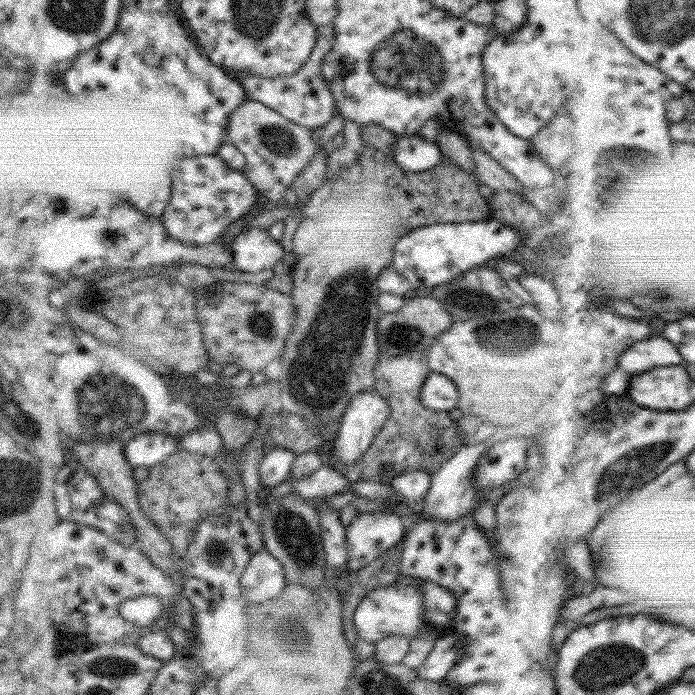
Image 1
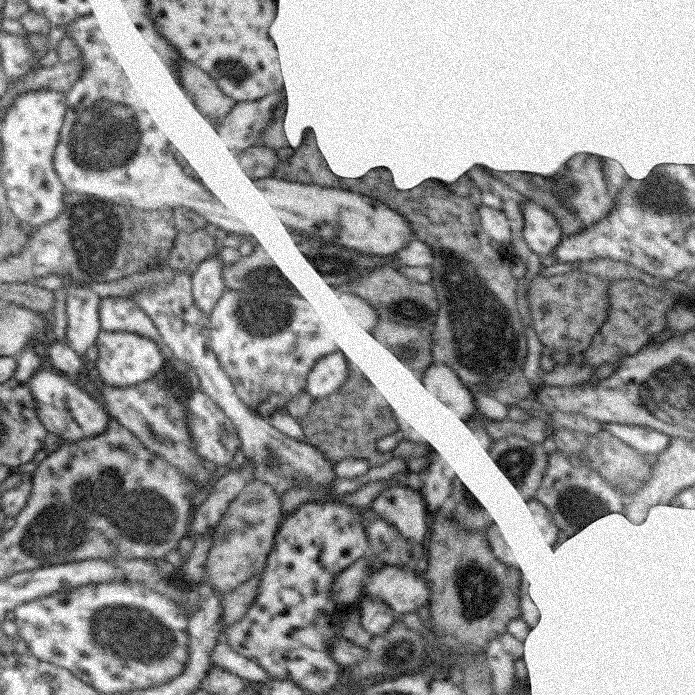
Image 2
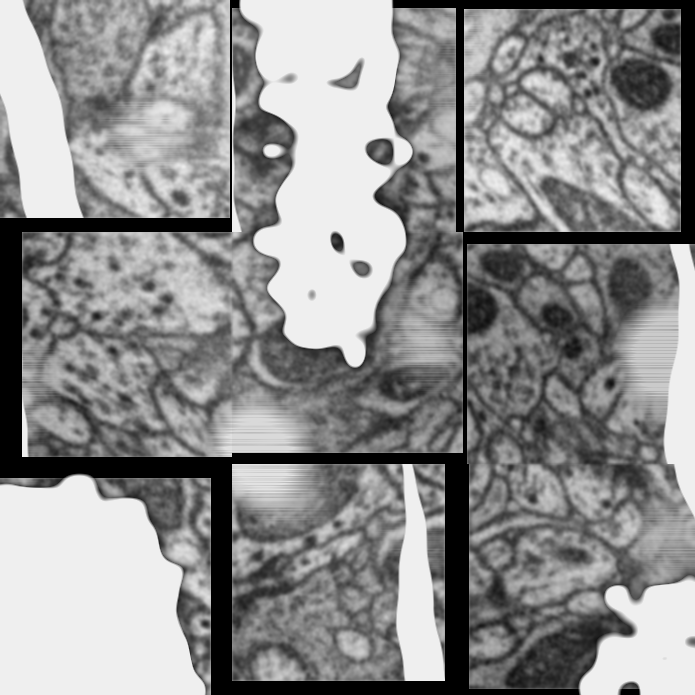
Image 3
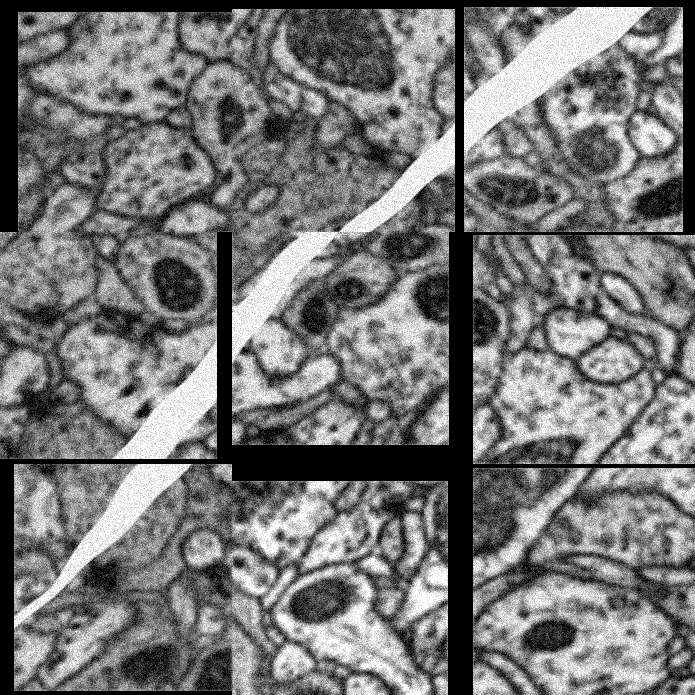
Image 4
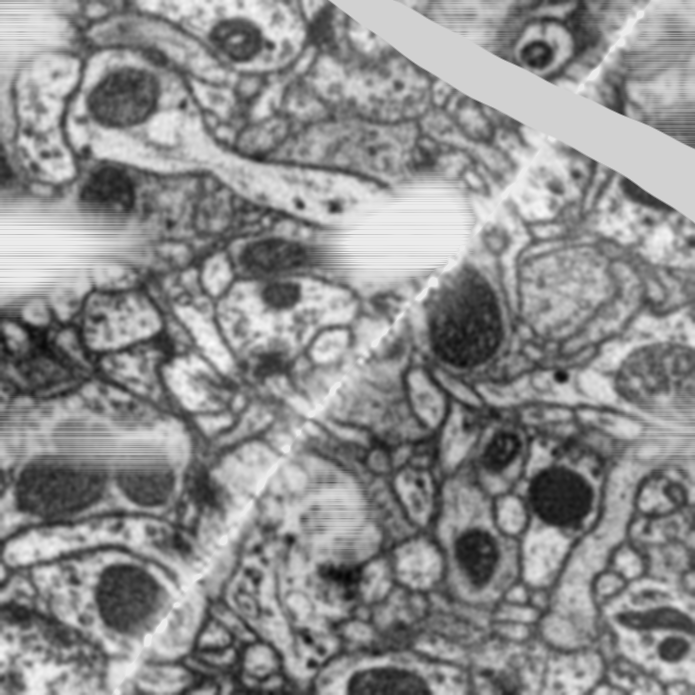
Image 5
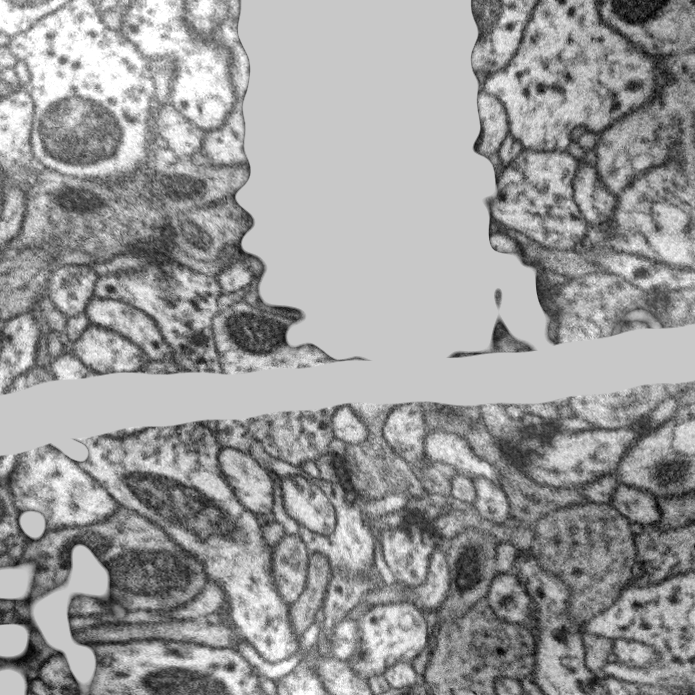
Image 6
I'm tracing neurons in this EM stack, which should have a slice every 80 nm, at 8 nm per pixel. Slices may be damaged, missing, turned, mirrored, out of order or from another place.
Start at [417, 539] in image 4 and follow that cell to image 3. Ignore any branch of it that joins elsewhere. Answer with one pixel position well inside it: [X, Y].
[480, 476]

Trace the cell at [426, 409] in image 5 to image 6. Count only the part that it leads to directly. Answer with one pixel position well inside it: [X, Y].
[404, 429]

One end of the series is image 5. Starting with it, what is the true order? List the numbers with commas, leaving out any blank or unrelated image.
5, 2, 1, 6, 3, 4

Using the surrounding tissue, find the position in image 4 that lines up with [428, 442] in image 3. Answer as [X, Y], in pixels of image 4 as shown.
[504, 244]

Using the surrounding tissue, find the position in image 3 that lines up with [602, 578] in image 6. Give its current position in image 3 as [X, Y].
[120, 41]

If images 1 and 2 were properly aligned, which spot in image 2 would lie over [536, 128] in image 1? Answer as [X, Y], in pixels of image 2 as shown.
[232, 92]

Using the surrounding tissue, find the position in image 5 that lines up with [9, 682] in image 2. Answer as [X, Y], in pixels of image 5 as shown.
[24, 638]

